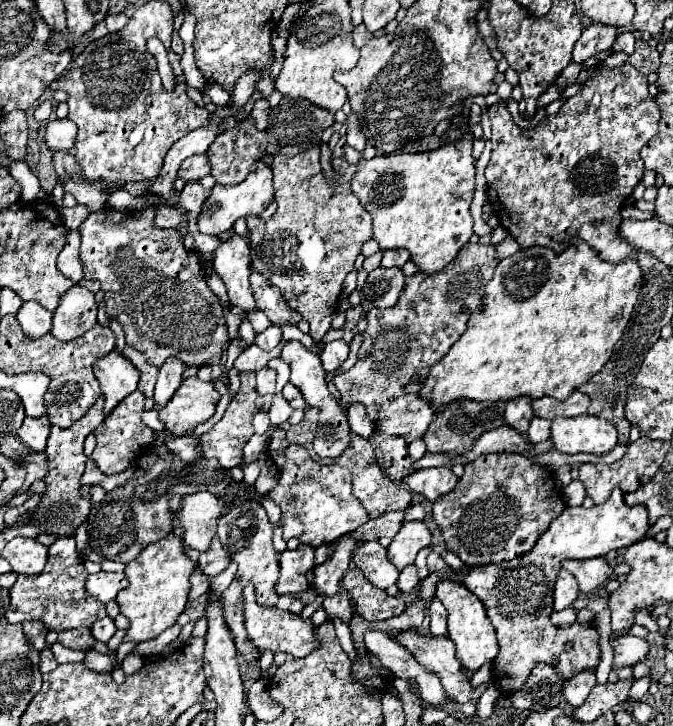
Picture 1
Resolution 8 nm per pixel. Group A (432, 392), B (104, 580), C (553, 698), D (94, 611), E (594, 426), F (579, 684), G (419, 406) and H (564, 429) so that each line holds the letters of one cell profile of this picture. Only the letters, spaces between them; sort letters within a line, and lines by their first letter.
A
B
C
D
E H
F
G

